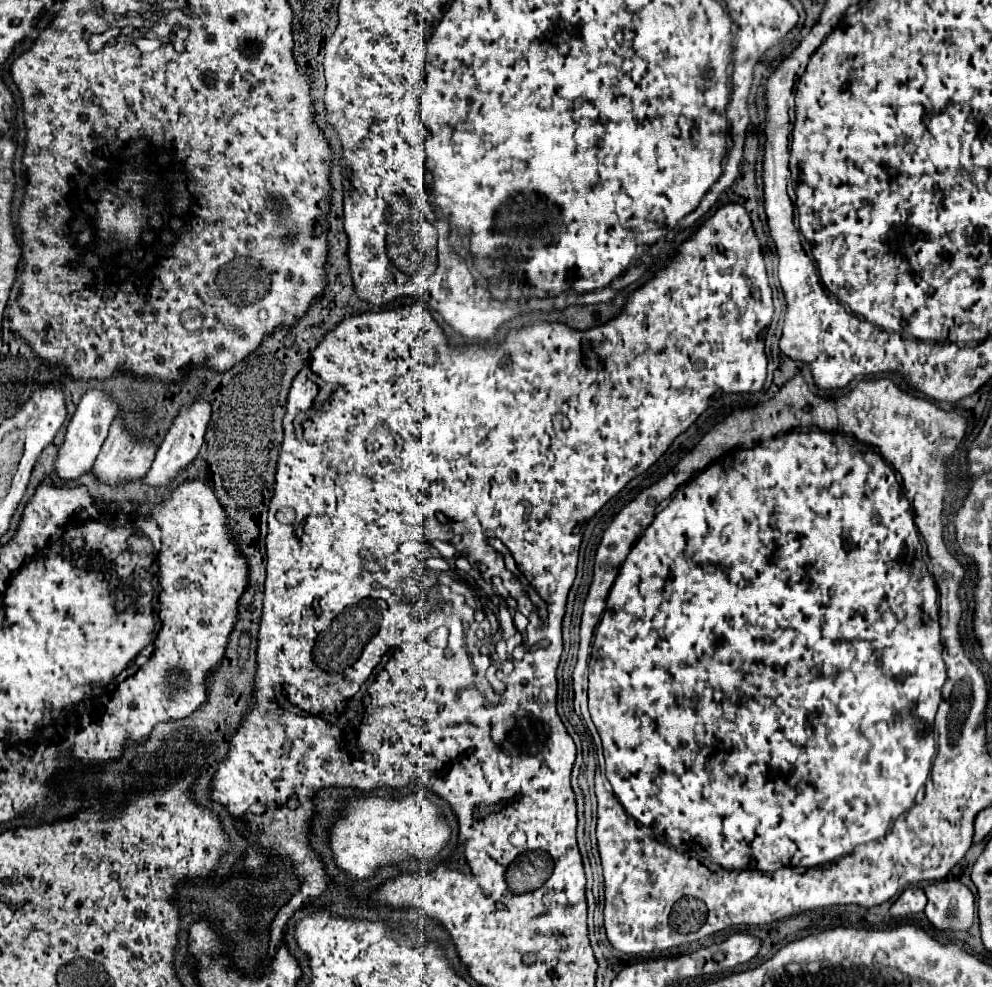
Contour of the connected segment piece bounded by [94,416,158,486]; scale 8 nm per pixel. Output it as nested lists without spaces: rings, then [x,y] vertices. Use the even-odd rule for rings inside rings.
[[[118,416],[114,418],[108,438],[94,462],[94,472],[110,486],[142,478],[150,470],[156,450],[158,446],[154,442],[144,442],[132,436]]]

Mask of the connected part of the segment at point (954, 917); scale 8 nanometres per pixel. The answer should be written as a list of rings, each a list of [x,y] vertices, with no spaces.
[[[944,880],[936,884],[928,884],[924,888],[928,906],[926,906],[926,916],[932,922],[936,930],[968,930],[974,922],[974,896],[972,892],[958,880]]]

